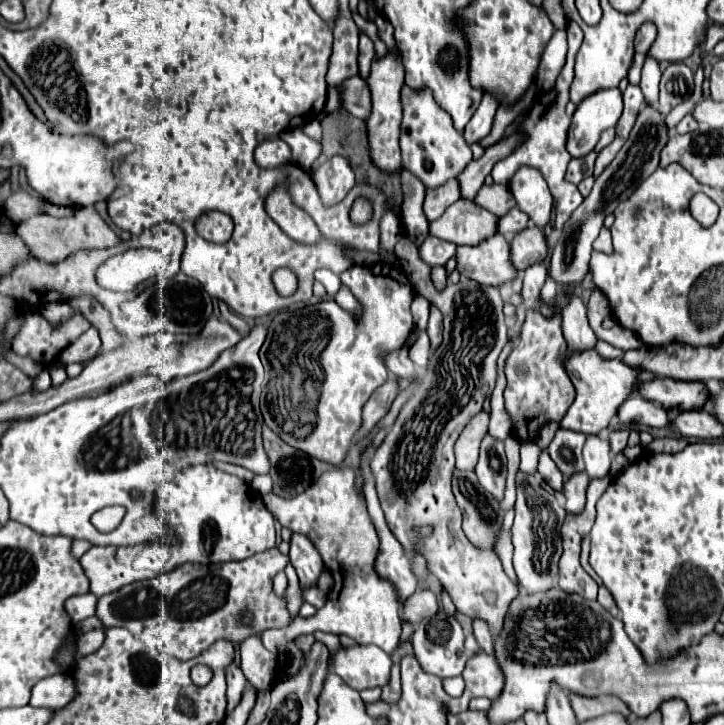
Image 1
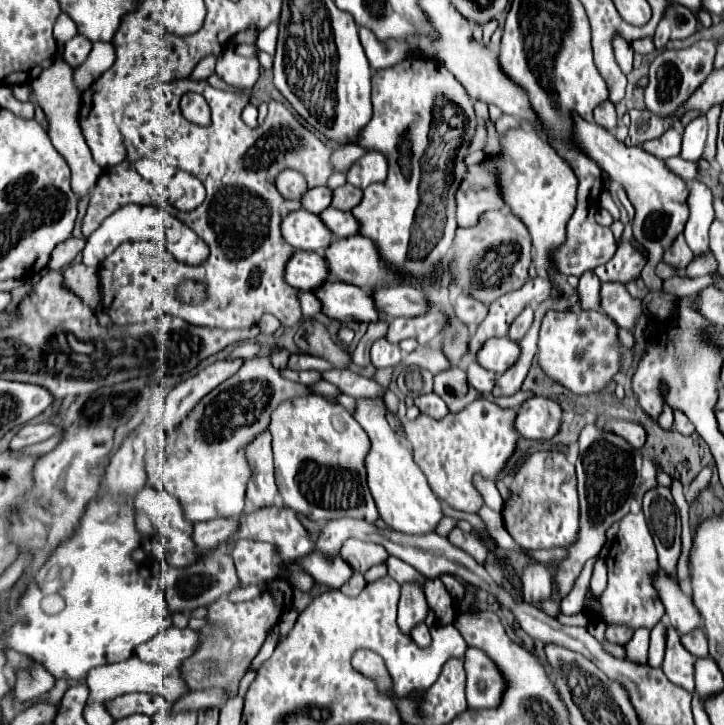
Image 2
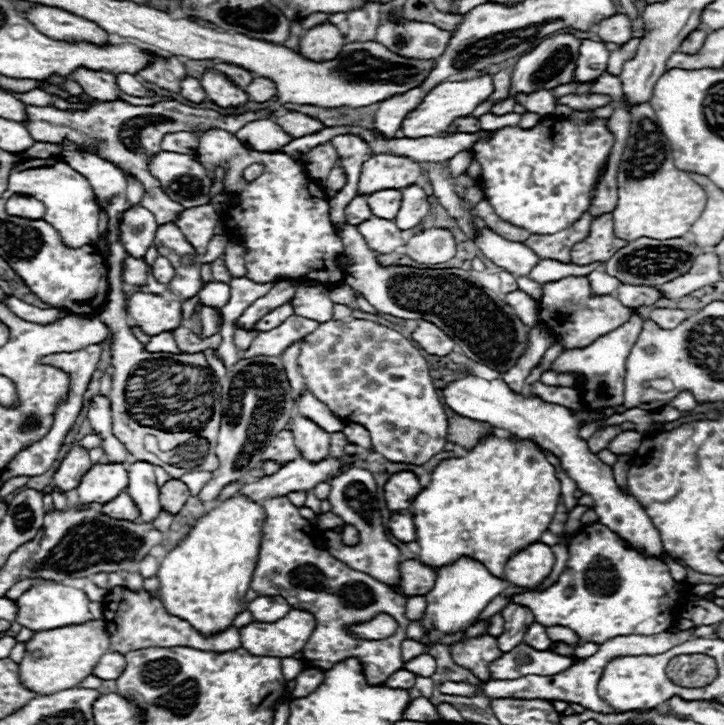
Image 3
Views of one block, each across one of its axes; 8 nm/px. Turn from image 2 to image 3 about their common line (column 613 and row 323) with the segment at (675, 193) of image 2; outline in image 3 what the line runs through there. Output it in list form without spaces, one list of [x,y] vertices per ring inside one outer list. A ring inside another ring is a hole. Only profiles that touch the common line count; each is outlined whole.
[[[134,292],[130,296],[128,316],[134,326],[138,326],[148,336],[174,330],[182,324],[180,300],[172,296],[158,296],[146,292]]]

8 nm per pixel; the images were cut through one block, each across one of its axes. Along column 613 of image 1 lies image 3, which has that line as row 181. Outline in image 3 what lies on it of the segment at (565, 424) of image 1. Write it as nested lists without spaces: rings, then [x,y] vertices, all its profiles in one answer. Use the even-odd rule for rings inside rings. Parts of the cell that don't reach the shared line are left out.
[[[376,154],[362,164],[358,194],[368,196],[376,190],[408,188],[412,184],[418,184],[422,172],[422,166],[410,158],[394,154]]]

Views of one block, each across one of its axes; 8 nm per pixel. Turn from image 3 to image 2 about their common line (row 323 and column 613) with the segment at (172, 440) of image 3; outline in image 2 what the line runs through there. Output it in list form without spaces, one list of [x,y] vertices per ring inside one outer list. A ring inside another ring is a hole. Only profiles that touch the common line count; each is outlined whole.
[[[606,100],[606,102],[602,102],[602,104],[596,106],[596,110],[594,110],[594,122],[600,124],[602,128],[606,128],[606,130],[614,130],[616,128],[616,122],[618,122],[616,108],[614,108],[614,104],[610,100]]]

